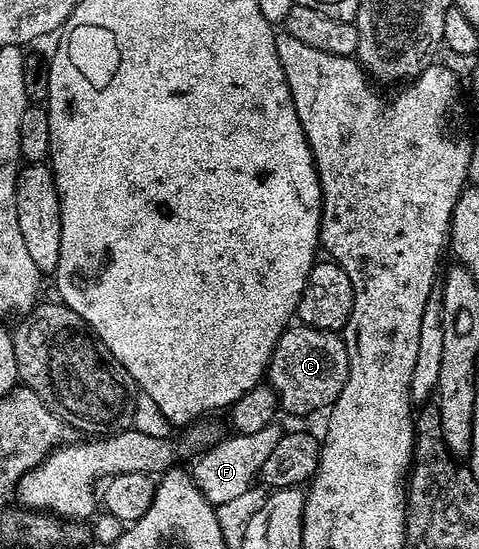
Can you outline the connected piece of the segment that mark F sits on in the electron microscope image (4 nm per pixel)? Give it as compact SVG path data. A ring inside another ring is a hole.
M276 423L270 424L262 431L254 431L254 435L236 433L232 437L225 436L199 458L201 461L196 466L191 466L190 472L196 488L210 506L218 507L222 503L230 503L230 499L242 495L242 491L253 488L262 463L266 463L270 451L278 447L282 436L282 429L278 426Z

